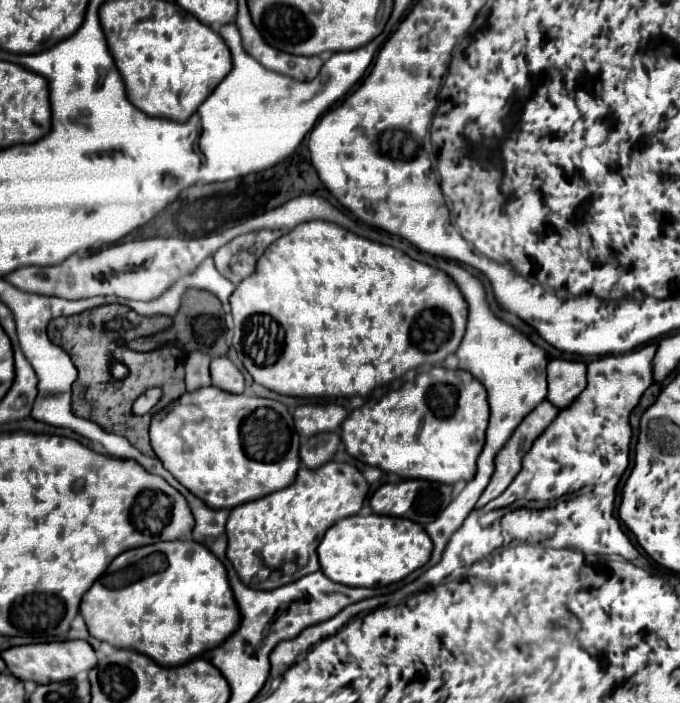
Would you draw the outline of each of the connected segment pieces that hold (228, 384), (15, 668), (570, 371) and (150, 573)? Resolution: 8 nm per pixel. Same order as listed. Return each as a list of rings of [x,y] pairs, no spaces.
[[[219,356],[211,360],[211,384],[215,388],[221,390],[229,390],[233,394],[243,394],[245,390],[245,382],[243,382],[243,374],[237,370],[237,366],[227,358],[227,356]]]
[[[65,640],[65,642],[45,642],[45,644],[25,644],[13,646],[1,652],[9,672],[21,680],[33,680],[37,684],[43,682],[61,682],[67,678],[75,678],[83,670],[91,670],[95,666],[97,656],[89,642],[85,640]]]
[[[559,358],[551,360],[547,366],[547,382],[549,382],[547,400],[555,408],[565,410],[585,390],[587,366],[583,362],[569,362]]]
[[[161,540],[125,550],[85,592],[79,612],[85,618],[89,634],[97,640],[141,652],[161,666],[179,666],[201,656],[227,640],[239,626],[239,610],[227,582],[225,566],[195,540]]]

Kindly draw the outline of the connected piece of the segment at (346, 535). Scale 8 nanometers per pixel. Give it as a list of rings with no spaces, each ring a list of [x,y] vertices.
[[[349,516],[333,524],[319,548],[319,564],[321,572],[347,586],[361,586],[361,588],[375,588],[375,586],[389,586],[393,582],[403,580],[417,568],[425,566],[431,558],[433,542],[427,536],[425,528],[407,520],[407,518],[393,518],[393,516]]]

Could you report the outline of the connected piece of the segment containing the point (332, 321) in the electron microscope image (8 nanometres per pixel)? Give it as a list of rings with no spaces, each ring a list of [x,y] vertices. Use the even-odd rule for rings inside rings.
[[[311,220],[299,224],[289,234],[283,234],[257,262],[257,270],[243,280],[235,292],[229,298],[231,302],[231,316],[235,326],[233,336],[233,348],[239,354],[239,360],[247,368],[247,372],[253,376],[253,380],[277,394],[295,396],[295,398],[351,398],[351,396],[363,396],[367,398],[377,386],[385,386],[391,380],[403,376],[407,370],[419,368],[423,364],[437,366],[441,364],[449,354],[455,354],[459,348],[459,342],[465,334],[467,324],[467,302],[459,294],[459,288],[455,282],[441,270],[427,266],[423,262],[417,262],[403,254],[401,250],[395,250],[391,246],[383,246],[371,240],[365,240],[333,222],[323,220]]]

